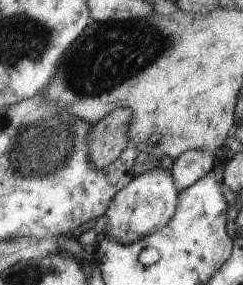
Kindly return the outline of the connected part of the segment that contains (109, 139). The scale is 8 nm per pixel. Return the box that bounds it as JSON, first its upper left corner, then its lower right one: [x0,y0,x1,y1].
[87,107,132,168]

